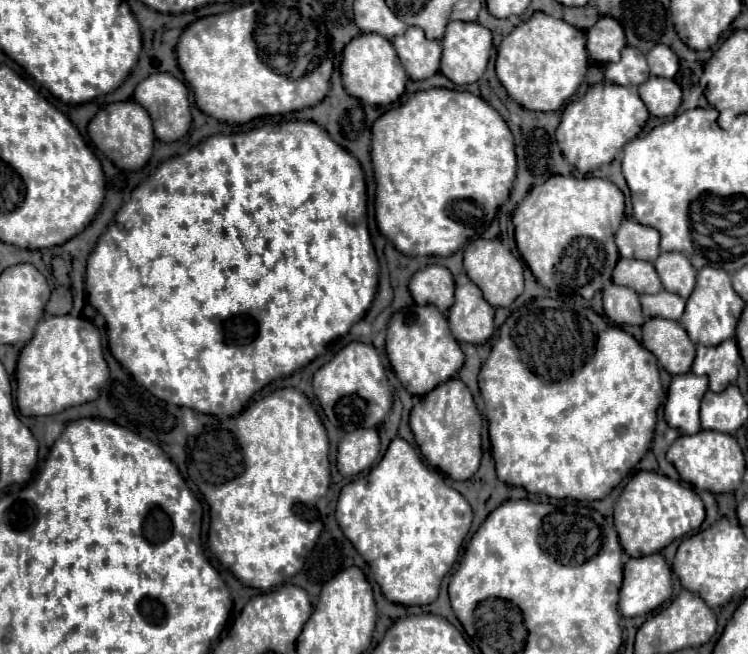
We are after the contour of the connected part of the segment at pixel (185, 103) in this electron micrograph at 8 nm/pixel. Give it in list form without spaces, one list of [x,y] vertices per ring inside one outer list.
[[[153,73],[147,79],[143,79],[137,87],[135,87],[135,95],[133,99],[143,105],[151,119],[153,119],[153,129],[155,129],[155,137],[163,143],[173,143],[177,139],[181,139],[191,125],[191,111],[189,111],[189,93],[187,87],[175,79],[171,73]]]

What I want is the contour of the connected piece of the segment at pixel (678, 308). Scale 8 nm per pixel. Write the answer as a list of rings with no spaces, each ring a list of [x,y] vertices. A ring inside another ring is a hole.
[[[659,291],[655,295],[641,295],[639,299],[645,317],[667,317],[677,321],[685,309],[685,299],[669,291]]]

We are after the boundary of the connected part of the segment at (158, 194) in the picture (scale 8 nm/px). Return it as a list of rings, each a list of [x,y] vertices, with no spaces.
[[[283,121],[247,133],[213,135],[185,155],[167,159],[159,165],[155,175],[131,193],[131,199],[117,211],[115,221],[99,237],[95,251],[87,259],[86,296],[97,314],[103,316],[111,355],[127,369],[135,383],[155,393],[155,397],[165,403],[191,407],[193,411],[215,417],[239,415],[261,387],[309,365],[315,357],[325,353],[331,341],[343,337],[353,323],[365,317],[379,281],[379,263],[367,231],[365,186],[359,161],[313,121]]]

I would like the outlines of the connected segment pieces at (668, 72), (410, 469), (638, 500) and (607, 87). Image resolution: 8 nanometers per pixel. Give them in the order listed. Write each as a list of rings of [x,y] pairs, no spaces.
[[[655,45],[647,53],[647,63],[651,69],[651,77],[673,79],[677,69],[679,69],[679,59],[667,45]]]
[[[401,437],[391,441],[383,459],[367,475],[341,489],[335,515],[345,537],[369,563],[383,597],[399,605],[429,605],[437,599],[441,581],[457,561],[459,547],[469,533],[473,519],[467,499],[451,489],[441,473],[425,467],[415,449]]]
[[[639,471],[625,485],[615,503],[615,531],[629,557],[643,557],[661,551],[673,539],[697,531],[705,519],[701,497],[691,489],[661,473]]]
[[[605,81],[589,87],[581,99],[565,107],[561,125],[557,127],[557,145],[563,157],[585,175],[599,169],[603,163],[611,163],[623,145],[641,133],[647,119],[649,111],[633,89]]]

